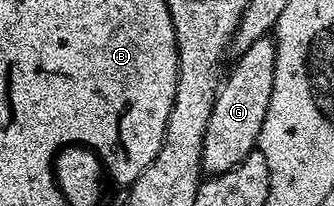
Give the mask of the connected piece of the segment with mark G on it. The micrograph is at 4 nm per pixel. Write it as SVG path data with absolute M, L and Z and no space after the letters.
M267 37L252 41L246 52L233 60L234 68L231 71L229 68L219 86L212 105L212 117L208 117L208 129L204 131L202 169L207 176L219 175L240 165L248 153L256 150L260 125L264 125L264 113L268 113L268 105L272 101L277 52L274 39Z

